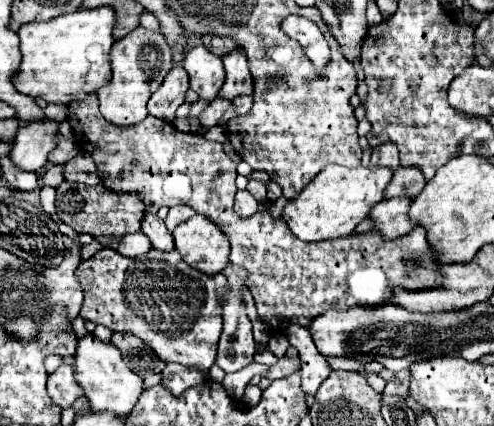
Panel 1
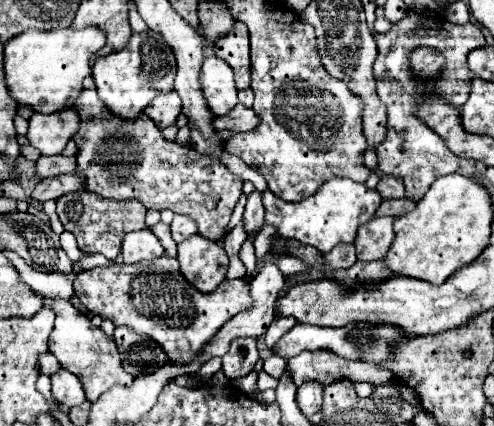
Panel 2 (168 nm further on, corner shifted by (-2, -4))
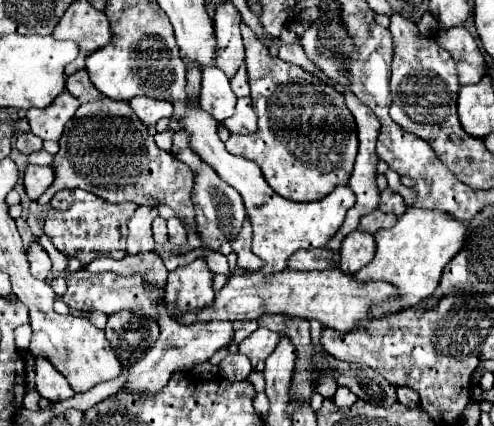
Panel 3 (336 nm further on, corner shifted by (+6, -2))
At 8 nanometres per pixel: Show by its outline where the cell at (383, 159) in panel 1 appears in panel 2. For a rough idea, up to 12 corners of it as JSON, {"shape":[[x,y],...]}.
{"shape":[[382,176],[376,192],[382,200],[404,198],[404,184],[396,176]]}

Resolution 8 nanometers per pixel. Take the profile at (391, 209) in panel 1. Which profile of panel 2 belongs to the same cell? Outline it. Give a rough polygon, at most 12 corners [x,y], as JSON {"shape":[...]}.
{"shape":[[372,218],[354,240],[358,260],[382,260],[394,218]]}

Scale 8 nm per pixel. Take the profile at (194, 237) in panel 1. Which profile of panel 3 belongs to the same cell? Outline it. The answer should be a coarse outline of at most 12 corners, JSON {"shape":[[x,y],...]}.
{"shape":[[204,258],[170,272],[168,308],[188,312],[214,300]]}

